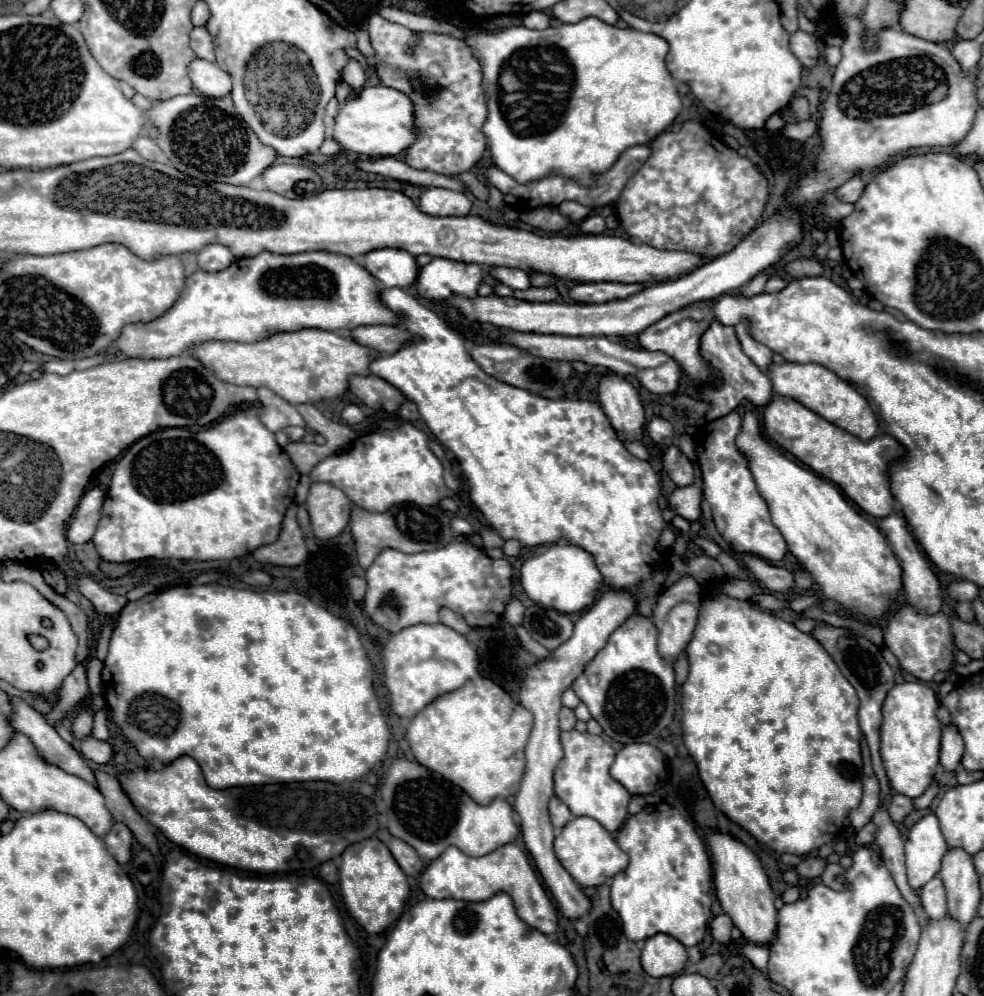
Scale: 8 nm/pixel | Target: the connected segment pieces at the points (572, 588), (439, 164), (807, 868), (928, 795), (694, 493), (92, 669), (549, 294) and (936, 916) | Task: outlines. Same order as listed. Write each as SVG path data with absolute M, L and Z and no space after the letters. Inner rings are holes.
M553 544L547 546L541 556L533 556L521 566L521 584L525 594L539 606L561 610L565 614L575 614L595 602L603 578L591 554L573 544Z
M373 14L369 18L371 44L377 50L377 74L383 86L409 94L415 104L415 122L419 126L417 142L407 150L407 164L417 170L431 170L443 176L453 176L475 168L481 160L487 138L483 124L487 120L487 106L481 88L481 68L465 42L433 34L413 32L399 24L387 22ZM419 38L413 56L407 56L407 42Z
M809 856L809 858L803 858L801 864L795 868L797 874L801 878L817 878L823 874L825 870L825 864L829 862L831 858L819 858L819 856Z
M931 784L923 796L919 796L919 798L915 798L915 800L913 800L913 802L915 802L915 808L917 808L917 810L929 808L931 800L935 798L935 794L937 794L937 786L933 786L933 784Z
M694 463L695 482L683 488L675 488L669 504L671 508L683 516L685 520L699 520L701 518L701 488L703 488L703 480L701 480L701 470L697 463Z
M93 654L89 658L89 662L85 664L87 668L87 678L89 678L89 686L93 692L101 692L101 668L103 668L103 662Z
M527 288L527 290L523 290L523 292L515 292L513 294L515 298L519 298L519 300L525 300L525 302L555 302L557 298L559 298L559 294L557 294L557 290L553 290L553 288Z
M935 876L933 880L929 880L921 890L921 902L923 902L923 908L927 912L927 916L931 920L941 920L945 918L947 914L947 902L945 902L945 888L943 888L943 882Z

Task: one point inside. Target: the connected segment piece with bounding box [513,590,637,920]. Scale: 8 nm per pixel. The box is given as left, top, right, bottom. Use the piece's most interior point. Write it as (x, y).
(543, 685)

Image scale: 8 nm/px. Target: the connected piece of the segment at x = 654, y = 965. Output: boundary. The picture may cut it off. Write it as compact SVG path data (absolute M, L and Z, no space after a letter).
M655 934L645 940L641 950L641 966L649 976L673 976L687 964L685 946L669 934Z

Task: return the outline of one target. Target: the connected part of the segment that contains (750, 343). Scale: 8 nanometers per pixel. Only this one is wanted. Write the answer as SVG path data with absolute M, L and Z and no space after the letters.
M737 324L735 332L737 332L737 338L739 338L739 342L741 342L743 352L753 360L755 366L759 366L761 372L767 374L767 372L769 372L769 364L771 364L771 356L773 356L773 352L771 352L767 346L763 346L763 344L755 342L753 338L749 338L749 334L747 334L747 326L745 326L745 324Z

